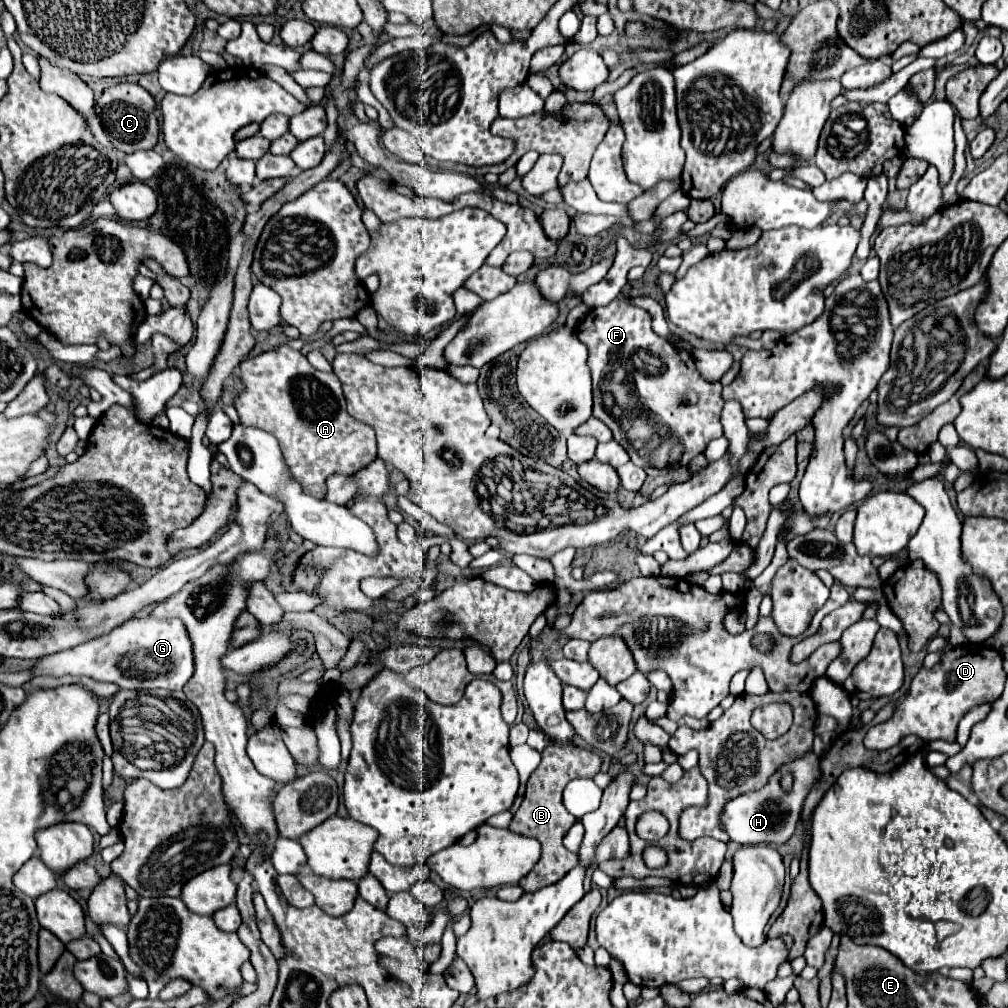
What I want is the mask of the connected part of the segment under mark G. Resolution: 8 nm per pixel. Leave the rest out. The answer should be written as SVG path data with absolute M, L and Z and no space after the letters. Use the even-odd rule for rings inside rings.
M132 617L126 623L118 625L108 635L82 643L74 649L54 653L36 661L28 671L38 677L62 677L62 675L86 675L94 681L116 683L120 689L170 689L182 691L186 681L194 673L192 645L188 633L180 619L154 619L154 617ZM128 655L128 669L126 669Z

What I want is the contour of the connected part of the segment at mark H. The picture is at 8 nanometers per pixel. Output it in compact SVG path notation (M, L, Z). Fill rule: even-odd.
M810 751L802 759L794 759L786 765L782 765L776 771L776 775L770 777L770 781L764 789L744 793L744 795L728 801L724 815L722 815L722 823L724 823L724 829L728 831L730 839L736 843L742 843L742 845L746 845L746 843L772 843L772 845L786 843L796 829L796 821L802 811L802 801L818 777L820 777L818 775L818 755L814 755ZM788 771L794 775L794 787L790 793L784 793L780 789L778 781Z

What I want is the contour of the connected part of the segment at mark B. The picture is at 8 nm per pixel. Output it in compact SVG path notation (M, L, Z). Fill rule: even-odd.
M550 743L544 747L542 761L536 767L536 771L530 775L524 801L510 823L512 833L534 837L542 845L542 857L538 859L534 869L522 881L518 881L518 885L524 889L524 893L532 893L546 885L558 883L558 879L562 879L562 875L566 875L566 871L570 871L570 867L574 867L574 863L578 863L578 855L568 851L562 845L564 835L576 823L574 815L570 815L562 803L562 791L572 779L594 777L598 771L600 771L600 755L596 755L588 749L580 749L574 745L566 747L566 745L556 745L556 743Z

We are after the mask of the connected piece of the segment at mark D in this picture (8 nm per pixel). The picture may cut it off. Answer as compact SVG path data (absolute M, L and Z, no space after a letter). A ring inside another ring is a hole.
M968 643L962 647L954 647L932 669L922 667L914 675L906 699L896 707L894 715L888 721L868 729L864 745L868 749L882 751L898 745L900 739L904 739L906 735L918 735L924 743L930 743L934 739L954 743L960 719L972 707L982 703L994 703L1002 695L1006 681L1002 661L1002 653L986 645Z

